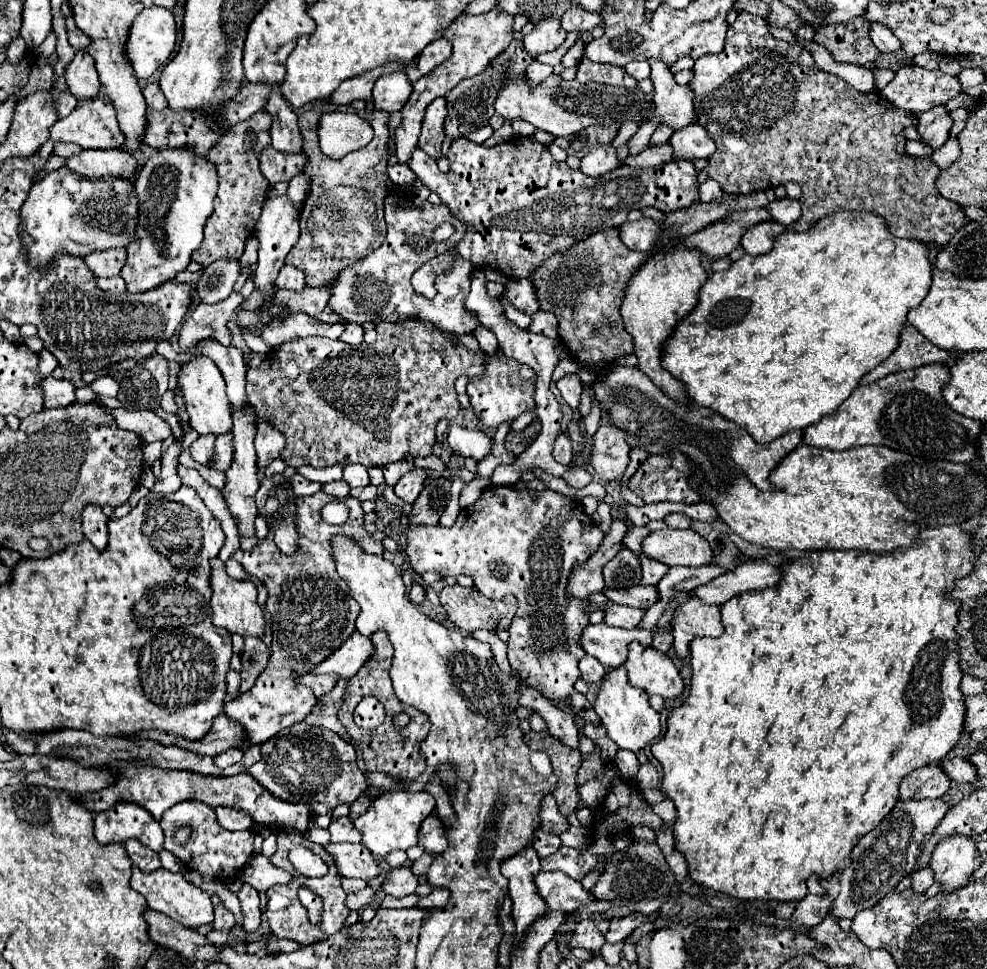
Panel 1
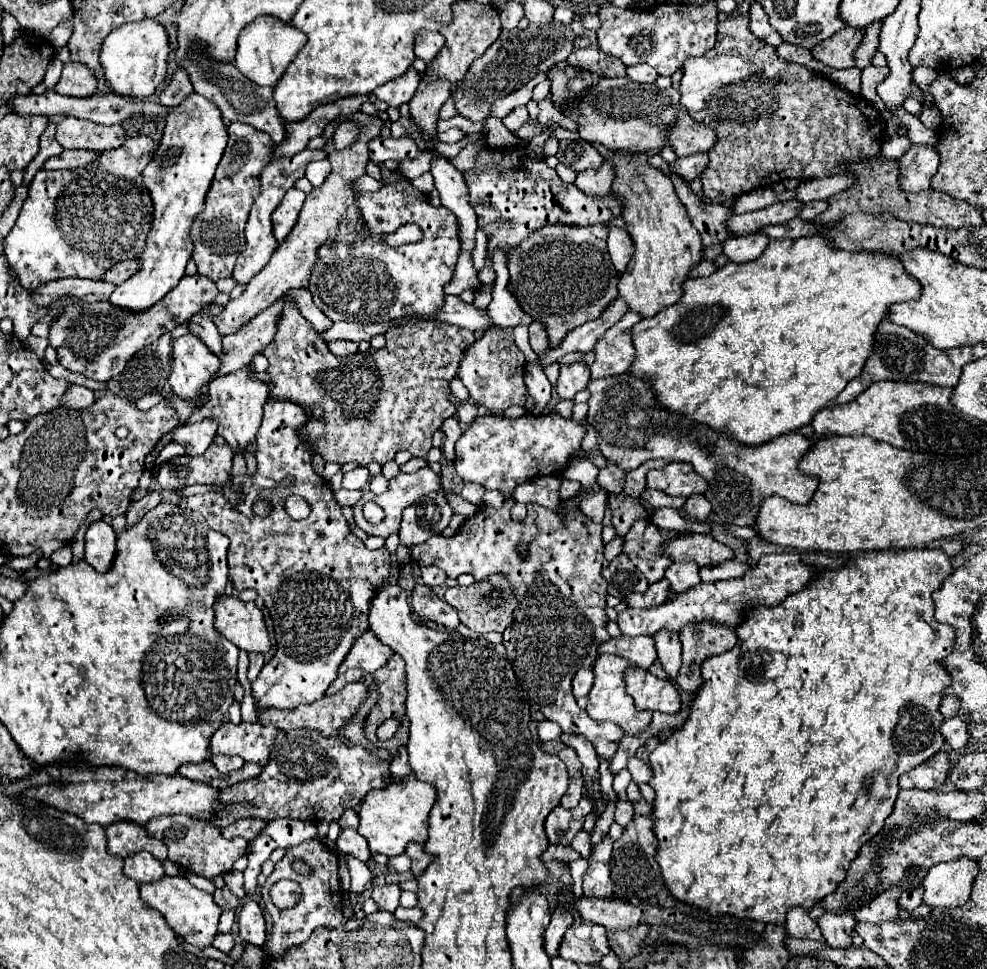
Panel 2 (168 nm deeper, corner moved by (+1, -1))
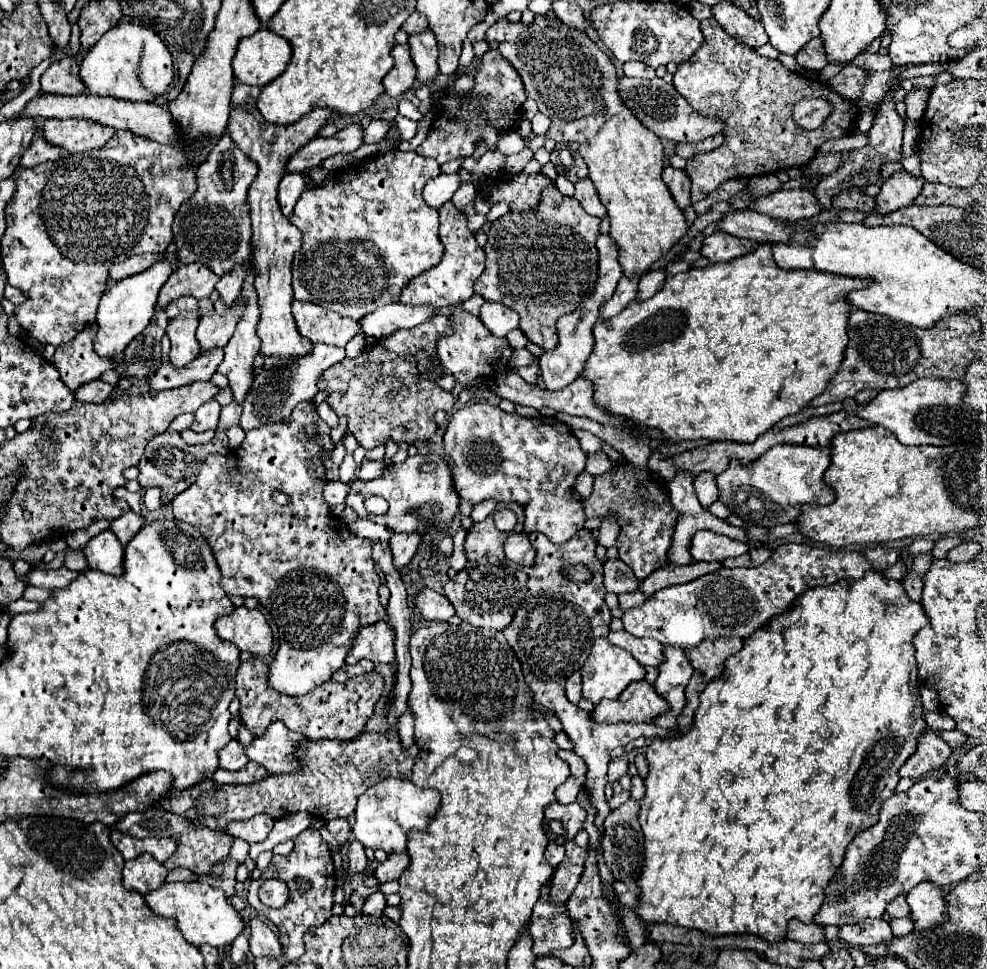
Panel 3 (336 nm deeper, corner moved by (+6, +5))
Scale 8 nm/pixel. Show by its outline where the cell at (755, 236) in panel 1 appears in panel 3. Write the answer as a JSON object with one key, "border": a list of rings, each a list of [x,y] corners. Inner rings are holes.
{"border":[[[715,232],[713,236],[707,236],[703,240],[701,254],[705,258],[709,258],[711,262],[725,262],[725,260],[733,260],[733,258],[753,252],[755,246],[757,246],[755,240],[729,236],[725,232]]]}

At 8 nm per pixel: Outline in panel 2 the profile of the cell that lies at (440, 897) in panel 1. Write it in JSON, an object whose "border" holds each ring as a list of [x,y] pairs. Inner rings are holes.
{"border":[[[398,908],[396,912],[394,912],[394,916],[398,918],[398,920],[404,920],[404,922],[412,922],[412,924],[416,924],[420,918],[422,918],[422,910],[420,908]]]}

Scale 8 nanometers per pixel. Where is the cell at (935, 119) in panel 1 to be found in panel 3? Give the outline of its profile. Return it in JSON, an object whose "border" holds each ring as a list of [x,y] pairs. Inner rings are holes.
{"border":[[[907,170],[895,172],[881,186],[879,196],[875,198],[875,202],[877,202],[875,212],[877,214],[887,214],[887,212],[893,212],[897,208],[909,206],[917,198],[917,194],[921,192],[923,182],[925,182],[923,178],[917,178],[917,176],[909,174]]]}

